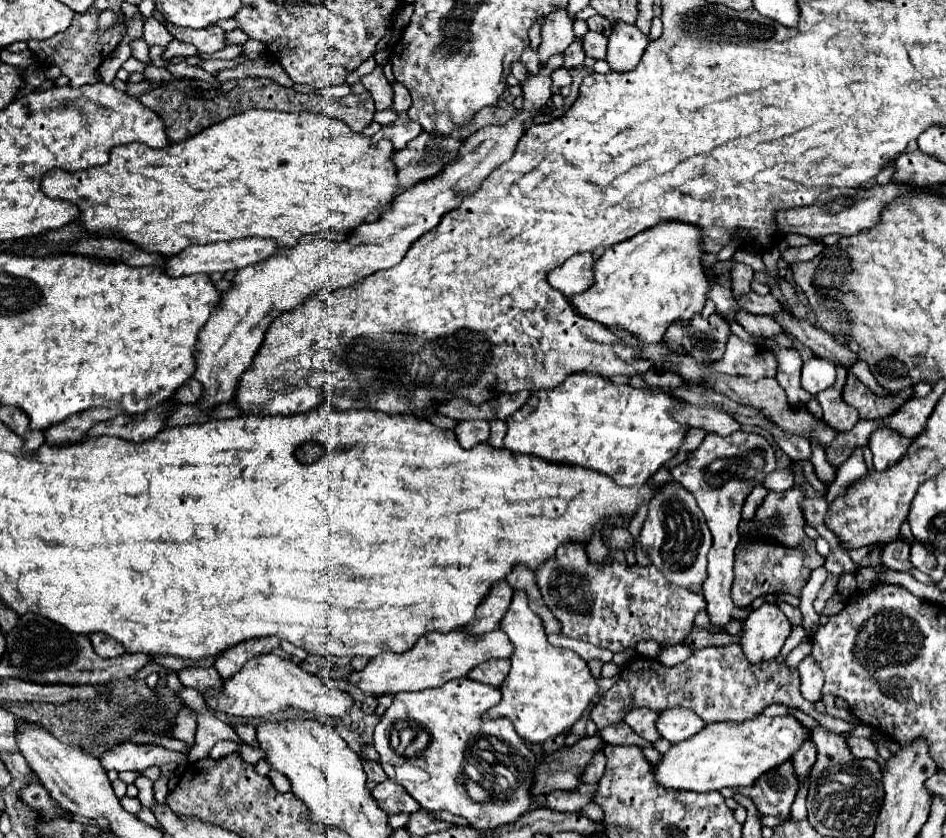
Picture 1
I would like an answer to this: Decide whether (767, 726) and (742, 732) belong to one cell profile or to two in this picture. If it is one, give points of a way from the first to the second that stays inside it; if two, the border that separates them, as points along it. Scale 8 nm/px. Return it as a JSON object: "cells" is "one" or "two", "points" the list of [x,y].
{"cells":"one","points":[[752,724]]}

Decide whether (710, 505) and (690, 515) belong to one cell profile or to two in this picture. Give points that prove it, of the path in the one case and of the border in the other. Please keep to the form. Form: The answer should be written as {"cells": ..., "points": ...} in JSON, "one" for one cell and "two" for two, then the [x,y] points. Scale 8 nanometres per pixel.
{"cells":"two","points":[[671,481],[683,484],[683,487],[695,496],[697,505],[703,511],[704,518],[706,518],[707,525],[711,530],[711,549]]}

